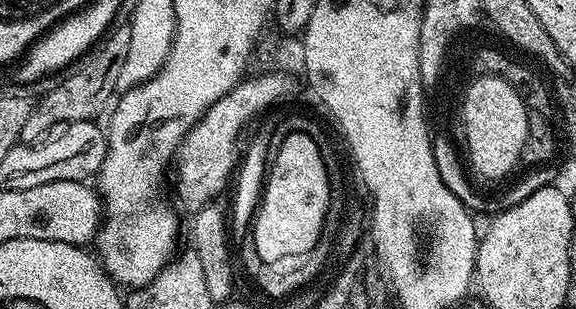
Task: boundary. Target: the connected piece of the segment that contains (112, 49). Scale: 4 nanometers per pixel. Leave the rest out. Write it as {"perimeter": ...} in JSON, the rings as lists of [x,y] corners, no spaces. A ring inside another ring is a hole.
{"perimeter":[[[129,23],[111,27],[89,51],[83,53],[73,65],[74,72],[67,71],[62,81],[41,101],[35,103],[32,114],[28,114],[28,122],[22,127],[21,143],[32,144],[41,141],[51,130],[67,124],[75,124],[81,120],[94,120],[102,111],[107,111],[105,100],[115,95],[114,83],[120,74],[120,66],[124,66],[124,58],[128,58],[130,45]]]}

